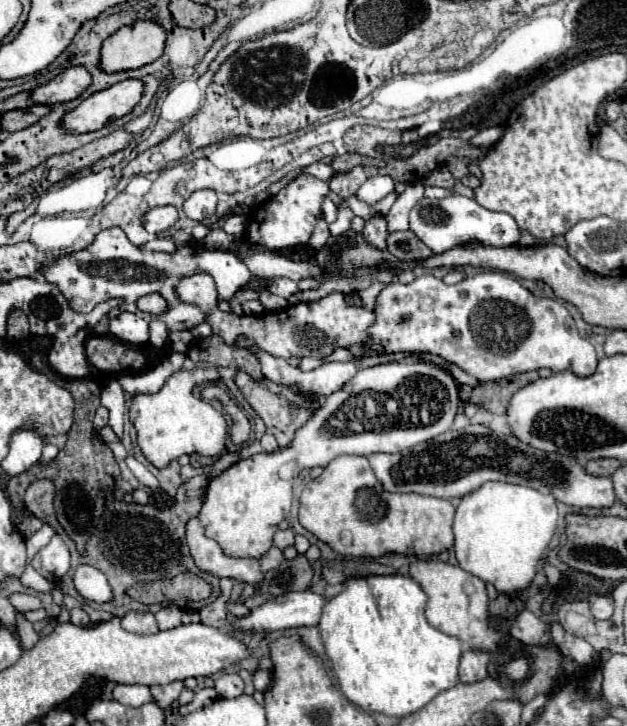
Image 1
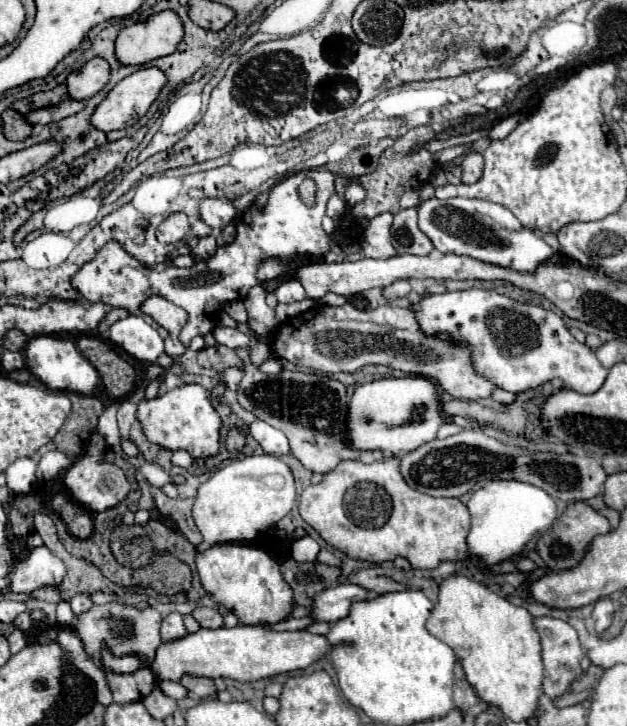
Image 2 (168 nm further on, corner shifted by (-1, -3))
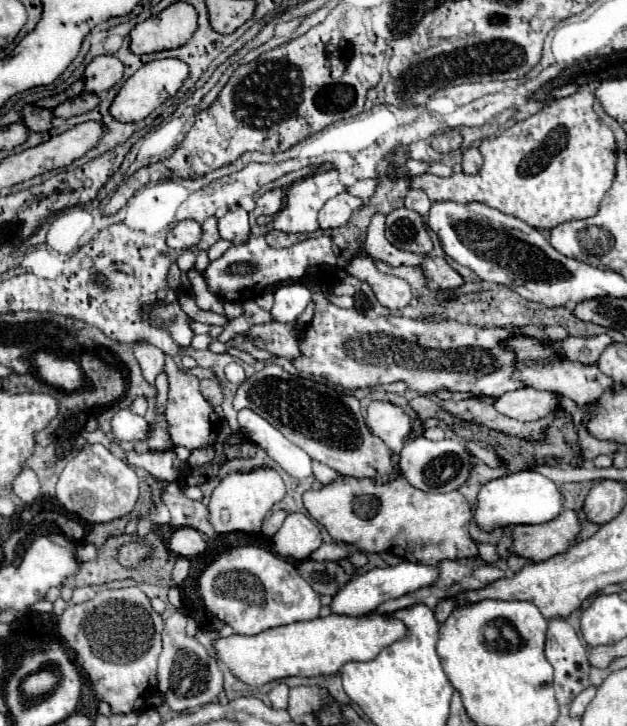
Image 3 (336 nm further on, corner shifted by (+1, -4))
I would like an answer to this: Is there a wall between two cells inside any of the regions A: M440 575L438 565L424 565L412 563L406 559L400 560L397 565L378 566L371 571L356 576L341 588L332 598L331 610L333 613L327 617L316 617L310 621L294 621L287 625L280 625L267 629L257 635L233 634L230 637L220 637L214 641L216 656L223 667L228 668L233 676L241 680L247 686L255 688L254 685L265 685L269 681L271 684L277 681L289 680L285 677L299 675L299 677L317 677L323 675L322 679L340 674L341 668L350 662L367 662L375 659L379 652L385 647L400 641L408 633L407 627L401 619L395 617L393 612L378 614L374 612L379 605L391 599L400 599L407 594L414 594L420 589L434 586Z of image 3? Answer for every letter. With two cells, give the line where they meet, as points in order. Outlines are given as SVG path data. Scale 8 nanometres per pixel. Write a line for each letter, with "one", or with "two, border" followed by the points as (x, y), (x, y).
A: two, border (373, 612), (369, 611), (358, 615), (333, 613)

